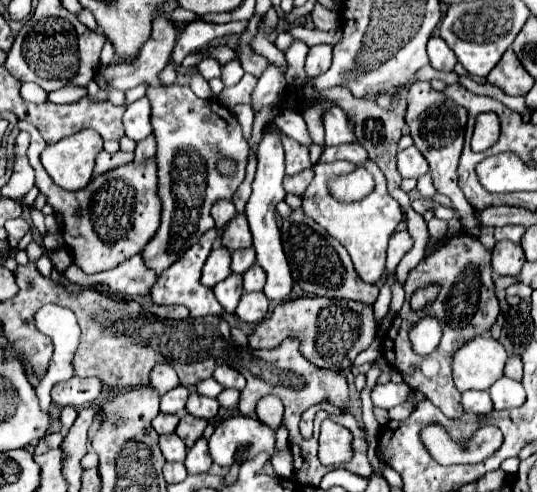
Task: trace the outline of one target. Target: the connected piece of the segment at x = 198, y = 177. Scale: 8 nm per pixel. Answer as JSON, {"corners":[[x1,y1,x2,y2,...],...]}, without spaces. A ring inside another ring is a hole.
{"corners":[[149,86,147,98,151,100,151,124,157,138,157,192,163,202,163,212,155,238,151,238,143,250,143,260,149,268,161,274,175,260,179,260,185,250,197,244,207,230,215,228,209,214,211,204,217,198,231,200,233,192,243,182,249,144,241,134,237,118,223,104,217,100,197,98,189,86],[219,154,237,160,237,172,233,178,223,178,215,170,215,160]]}

